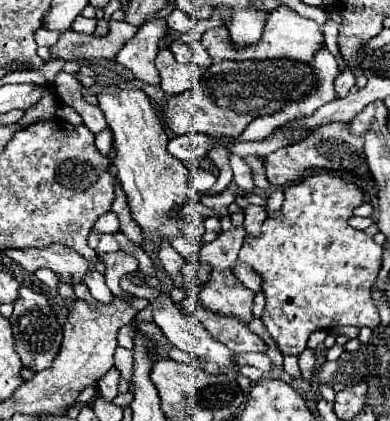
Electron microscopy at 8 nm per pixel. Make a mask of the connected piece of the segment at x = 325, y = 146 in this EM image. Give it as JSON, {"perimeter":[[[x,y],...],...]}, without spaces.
{"perimeter":[[[328,123],[324,127],[314,129],[306,139],[302,139],[300,143],[292,143],[286,147],[280,147],[278,151],[262,157],[264,167],[266,167],[266,179],[274,185],[274,187],[284,187],[296,179],[300,179],[304,175],[306,169],[310,167],[328,167],[334,171],[354,171],[360,177],[368,175],[368,165],[364,163],[364,153],[360,145],[342,145],[344,139],[348,139],[350,131],[346,123]]]}

